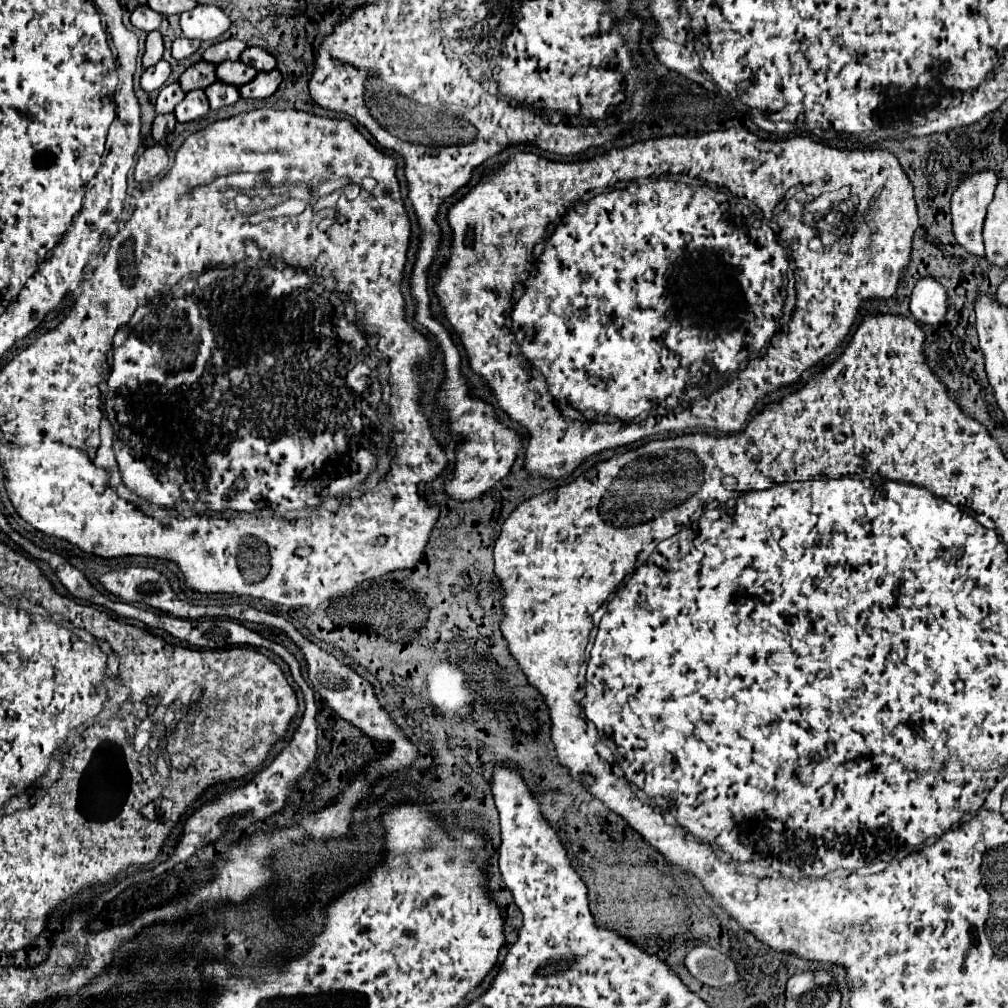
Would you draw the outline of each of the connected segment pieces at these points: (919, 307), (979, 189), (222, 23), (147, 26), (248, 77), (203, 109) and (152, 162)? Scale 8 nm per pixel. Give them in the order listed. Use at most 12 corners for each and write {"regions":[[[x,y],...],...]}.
{"regions":[[[920,279],[910,297],[912,317],[940,325],[948,295],[936,279]],[[976,173],[952,195],[952,233],[984,257],[982,223],[996,175]],[[216,5],[180,15],[186,39],[216,41],[232,21]],[[142,5],[132,13],[132,25],[146,31],[160,27],[162,15]],[[242,61],[216,67],[222,83],[242,87],[256,77],[256,69]],[[204,91],[186,93],[174,115],[188,123],[208,113]],[[160,143],[140,155],[134,177],[148,183],[162,175],[168,153]]]}

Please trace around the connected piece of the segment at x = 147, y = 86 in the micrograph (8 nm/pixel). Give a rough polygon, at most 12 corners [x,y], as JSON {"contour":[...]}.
{"contour":[[162,59],[144,69],[140,85],[146,93],[158,91],[170,77]]}

